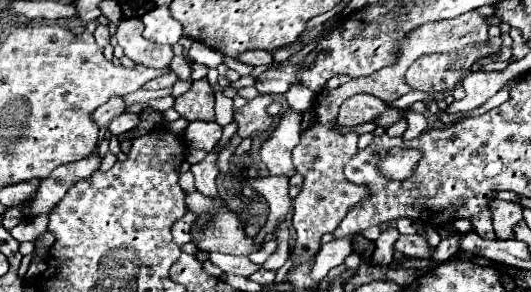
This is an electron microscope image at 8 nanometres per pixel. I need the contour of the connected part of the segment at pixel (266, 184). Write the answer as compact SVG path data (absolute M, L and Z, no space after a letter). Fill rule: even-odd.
M262 177L262 179L248 181L248 183L252 189L266 197L268 207L270 207L268 223L261 229L262 235L259 232L255 237L256 243L263 243L265 235L276 231L276 223L284 219L292 207L292 199L288 195L290 185L288 185L288 179L274 179L274 177Z

